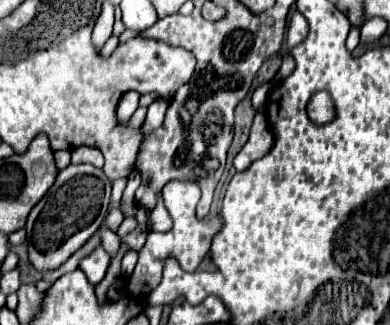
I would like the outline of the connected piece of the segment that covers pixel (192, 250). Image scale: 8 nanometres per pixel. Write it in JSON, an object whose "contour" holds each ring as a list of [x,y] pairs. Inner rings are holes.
{"contour":[[[171,180],[163,186],[163,202],[165,208],[169,210],[171,218],[173,218],[173,228],[165,234],[157,234],[157,232],[149,232],[147,242],[143,246],[143,250],[139,252],[139,260],[135,266],[135,272],[129,276],[127,282],[127,292],[129,296],[145,302],[145,298],[149,296],[149,292],[153,288],[159,286],[161,276],[163,276],[163,266],[167,258],[175,258],[179,262],[179,266],[185,272],[193,272],[197,270],[197,266],[201,264],[201,260],[205,258],[205,254],[211,248],[211,240],[213,236],[219,232],[219,228],[223,226],[221,216],[213,216],[211,220],[199,220],[195,216],[195,206],[197,206],[197,198],[199,198],[199,186],[195,182],[181,182],[181,180]]]}

